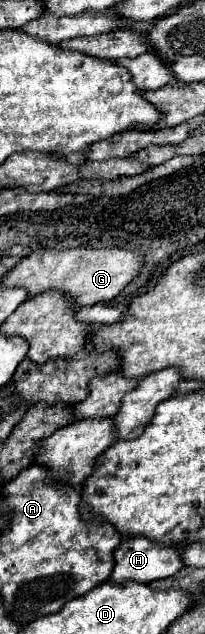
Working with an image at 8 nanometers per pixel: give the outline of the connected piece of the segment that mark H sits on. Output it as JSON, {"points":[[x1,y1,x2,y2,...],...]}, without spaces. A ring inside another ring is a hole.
{"points":[[141,536,127,538,115,548,115,566,109,582,149,584,153,580,169,578,181,568,181,548,161,546,155,544,155,540,147,540]]}

